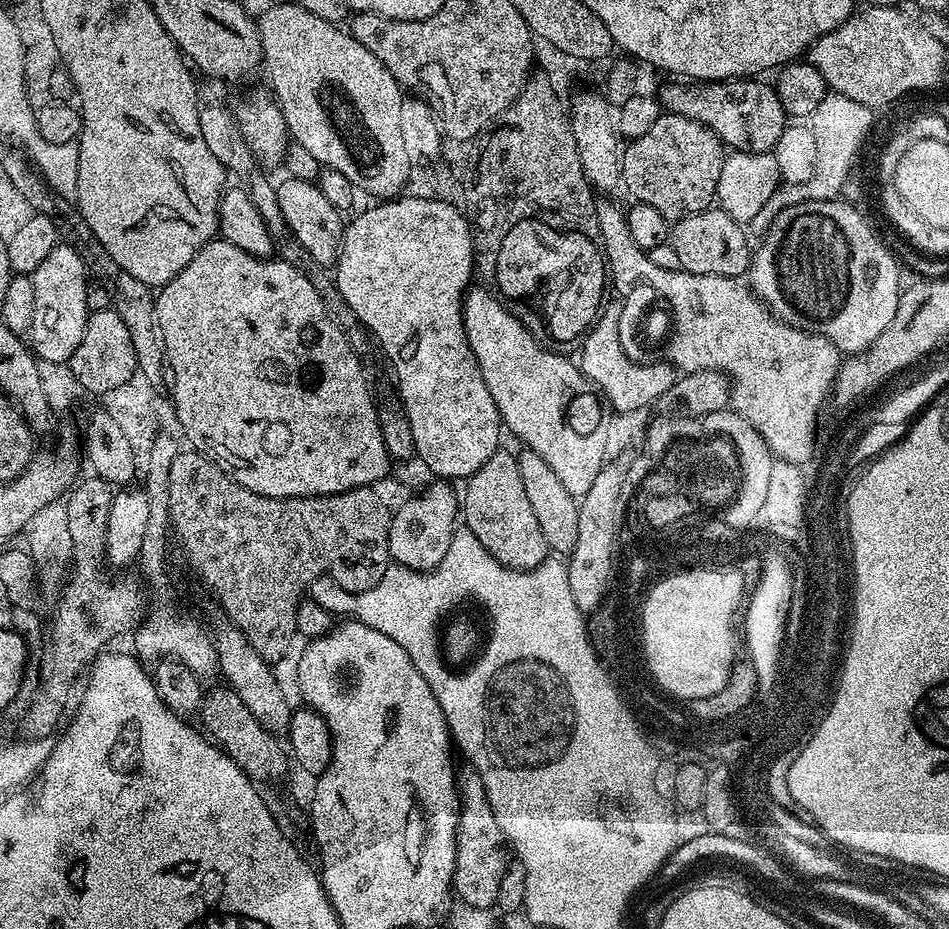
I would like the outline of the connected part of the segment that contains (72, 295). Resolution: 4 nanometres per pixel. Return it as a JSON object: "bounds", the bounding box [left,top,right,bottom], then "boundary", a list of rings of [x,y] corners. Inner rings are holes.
{"bounds":[30,242,90,365],"boundary":[[[61,242],[54,250],[50,250],[50,254],[46,254],[42,266],[30,273],[34,286],[34,322],[30,333],[30,347],[45,365],[67,365],[87,328],[90,313],[86,290],[90,277],[84,269],[84,260],[80,255],[71,244]]]}

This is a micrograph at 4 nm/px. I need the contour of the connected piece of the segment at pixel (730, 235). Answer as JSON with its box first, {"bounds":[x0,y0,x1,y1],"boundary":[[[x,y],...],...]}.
{"bounds":[670,210,753,277],"boundary":[[[719,210],[699,212],[675,221],[670,228],[670,249],[676,255],[675,263],[685,272],[703,276],[743,277],[752,262],[753,249],[750,244],[748,248],[749,233],[740,228],[743,228],[741,221]]]}

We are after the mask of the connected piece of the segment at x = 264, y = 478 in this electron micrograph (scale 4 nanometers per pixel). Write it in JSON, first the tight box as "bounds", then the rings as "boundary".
{"bounds":[155,238,390,498],"boundary":[[[214,238],[206,246],[202,246],[202,250],[198,250],[198,254],[194,254],[194,258],[190,258],[188,265],[178,273],[174,279],[163,288],[159,289],[158,295],[155,297],[155,317],[156,324],[160,327],[162,334],[162,342],[164,343],[164,359],[166,361],[166,372],[172,376],[172,392],[170,391],[170,399],[173,410],[176,412],[177,420],[180,423],[180,432],[183,439],[188,439],[187,442],[190,448],[195,452],[200,452],[212,463],[216,463],[221,472],[227,472],[230,478],[236,484],[241,484],[246,490],[257,492],[260,496],[273,496],[274,498],[290,498],[291,496],[333,496],[339,492],[349,492],[352,488],[367,488],[375,485],[375,480],[383,481],[384,475],[388,472],[388,464],[390,465],[390,457],[387,448],[383,442],[382,430],[380,429],[378,404],[372,401],[372,392],[368,389],[368,380],[364,377],[364,368],[360,365],[361,357],[350,346],[350,342],[344,339],[344,333],[336,327],[334,322],[326,316],[325,307],[322,306],[322,300],[318,298],[318,291],[314,290],[302,273],[294,269],[284,260],[279,258],[261,258],[259,256],[251,256],[246,254],[246,250],[238,250],[238,246],[234,246],[230,242]]]}

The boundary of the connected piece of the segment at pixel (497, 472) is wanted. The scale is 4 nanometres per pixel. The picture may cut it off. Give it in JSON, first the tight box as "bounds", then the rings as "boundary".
{"bounds":[462,450,550,572],"boundary":[[[497,450],[493,456],[486,458],[486,462],[482,462],[478,471],[469,476],[463,485],[465,488],[464,492],[462,488],[462,524],[467,531],[474,534],[474,538],[478,538],[478,542],[482,542],[482,546],[486,546],[486,550],[490,550],[490,554],[494,554],[494,558],[498,558],[498,562],[502,562],[507,568],[515,568],[517,572],[526,572],[549,559],[550,549],[543,538],[541,527],[538,526],[533,507],[526,498],[517,453],[504,451]]]}

